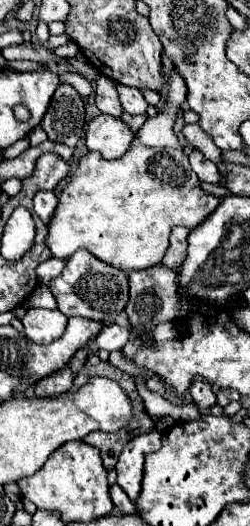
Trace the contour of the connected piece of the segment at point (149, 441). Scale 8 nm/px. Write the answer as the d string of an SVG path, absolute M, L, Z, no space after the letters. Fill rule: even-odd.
M157 431L139 435L125 445L125 449L115 465L115 471L117 471L117 485L129 495L131 501L135 501L141 491L143 459L149 453L157 451L159 447L161 447L161 435Z

